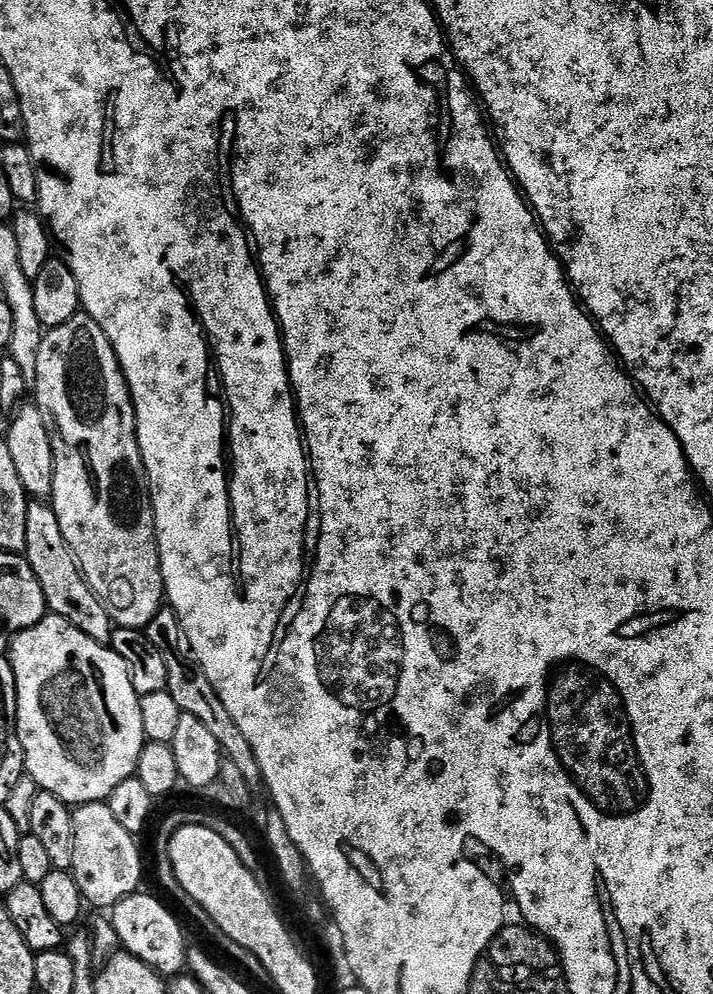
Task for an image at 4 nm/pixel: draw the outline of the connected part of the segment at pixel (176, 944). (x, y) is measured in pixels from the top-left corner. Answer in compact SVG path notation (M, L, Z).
M140 895L127 896L111 909L110 919L120 939L119 947L131 956L146 962L146 966L150 966L161 976L175 978L185 971L190 949L188 944L184 945L184 932L180 929L181 921L177 913L163 899L160 901L156 896Z

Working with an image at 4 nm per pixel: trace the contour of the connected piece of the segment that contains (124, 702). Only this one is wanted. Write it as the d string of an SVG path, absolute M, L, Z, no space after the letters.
M53 614L45 615L44 619L39 620L34 626L30 626L25 632L19 632L17 636L13 636L10 645L10 659L16 679L16 733L22 742L24 767L27 775L32 777L37 789L49 792L69 806L107 801L108 795L115 788L122 786L122 782L135 777L138 758L146 743L142 730L140 695L134 690L126 662L109 645L99 644L84 634L82 630L76 629L66 618Z

